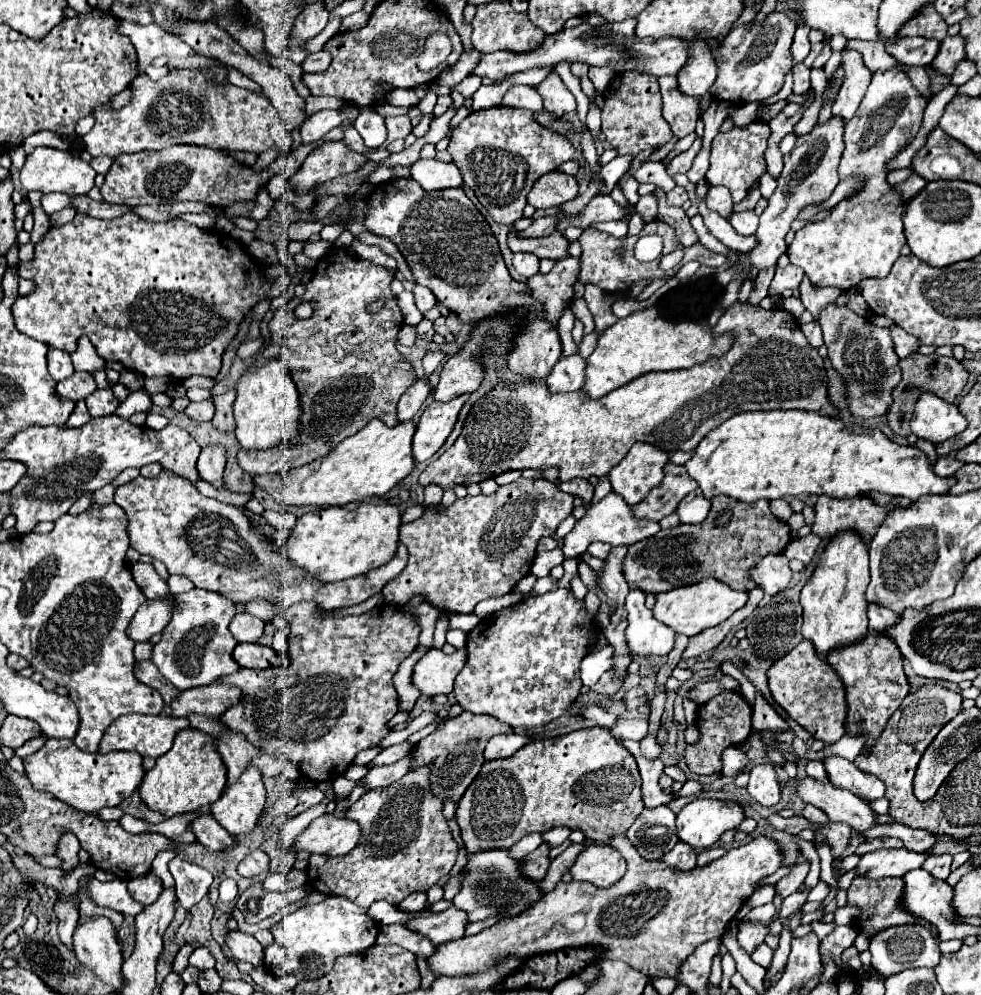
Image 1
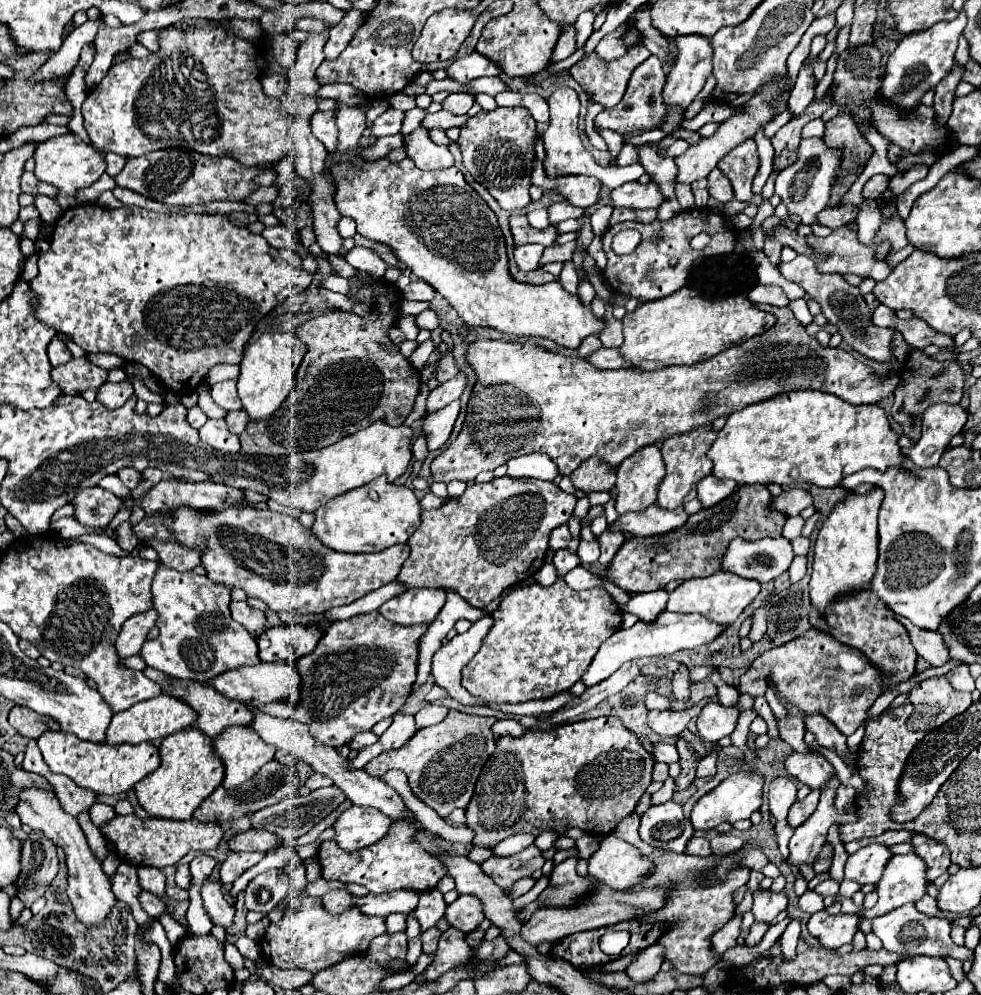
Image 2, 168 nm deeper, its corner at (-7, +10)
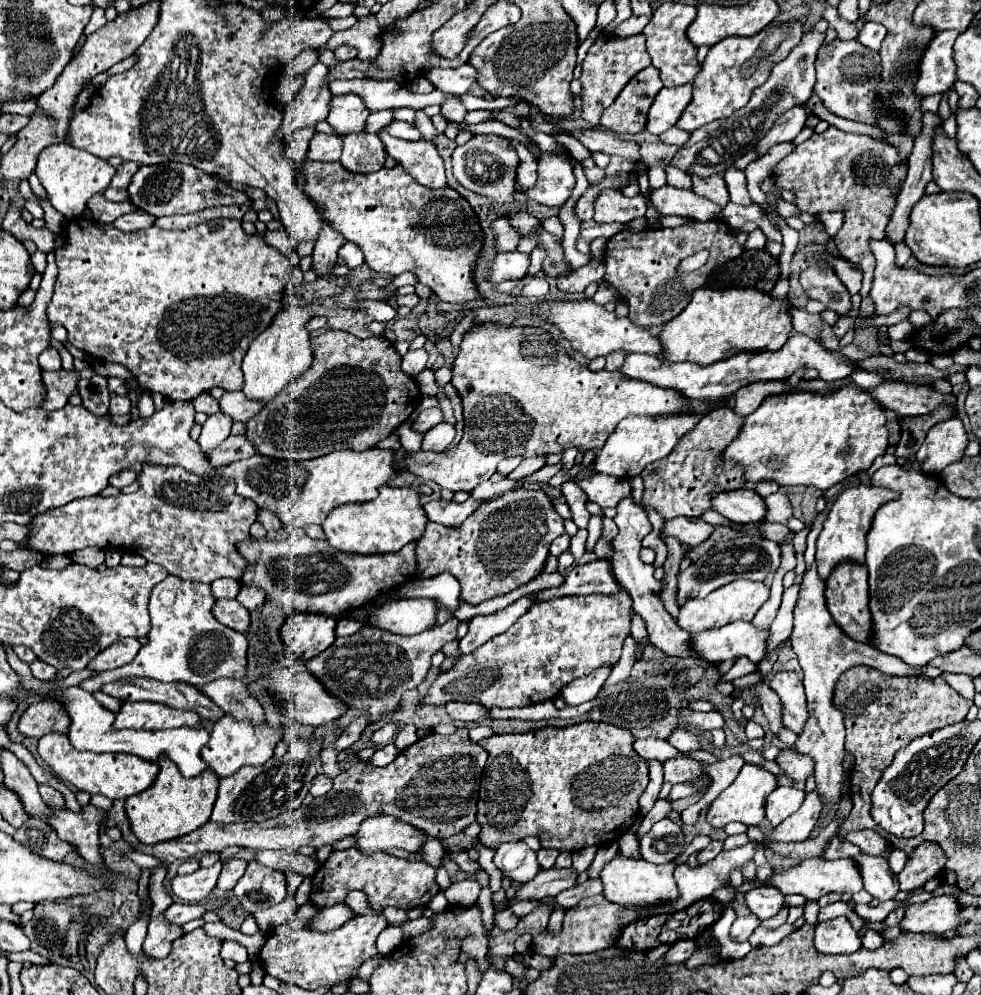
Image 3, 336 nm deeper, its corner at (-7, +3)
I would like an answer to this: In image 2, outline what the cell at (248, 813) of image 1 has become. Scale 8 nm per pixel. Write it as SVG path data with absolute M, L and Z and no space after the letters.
M229 726L213 738L213 750L225 766L223 786L235 790L249 780L257 768L273 760L277 748L265 744L251 726Z

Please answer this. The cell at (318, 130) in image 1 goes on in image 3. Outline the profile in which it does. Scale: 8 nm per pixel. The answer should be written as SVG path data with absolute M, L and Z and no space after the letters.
M315 133L309 143L307 157L311 161L339 161L341 147L343 147L343 139L339 135Z

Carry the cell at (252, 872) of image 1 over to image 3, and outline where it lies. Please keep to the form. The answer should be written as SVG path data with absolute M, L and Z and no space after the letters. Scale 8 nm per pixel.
M237 857L225 861L221 875L219 875L219 881L217 881L217 887L223 891L231 891L237 885L237 881L243 877L245 867L247 867L247 861L237 859Z

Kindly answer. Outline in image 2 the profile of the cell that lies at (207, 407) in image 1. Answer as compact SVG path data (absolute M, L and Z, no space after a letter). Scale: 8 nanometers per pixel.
M227 380L227 382L219 382L213 386L213 400L225 410L243 410L235 384L237 384L235 380Z

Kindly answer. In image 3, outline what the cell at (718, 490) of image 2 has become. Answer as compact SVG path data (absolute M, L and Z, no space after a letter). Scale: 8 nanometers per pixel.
M737 489L723 491L721 495L713 495L713 509L723 517L737 523L763 521L765 517L765 501L755 489Z

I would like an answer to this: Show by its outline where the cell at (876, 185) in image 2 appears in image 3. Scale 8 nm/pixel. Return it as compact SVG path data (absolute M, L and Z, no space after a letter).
M841 211L839 213L821 213L819 219L823 221L829 237L835 237L837 231L841 229L841 225L843 225L843 213Z

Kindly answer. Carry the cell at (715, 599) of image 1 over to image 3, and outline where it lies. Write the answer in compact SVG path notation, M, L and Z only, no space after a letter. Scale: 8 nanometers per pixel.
M733 581L729 585L723 585L721 589L709 593L705 599L687 599L687 603L683 603L679 607L679 617L677 623L689 631L689 633L697 633L701 629L709 629L709 627L723 627L727 623L733 623L737 619L743 621L751 621L753 615L757 613L757 609L769 599L769 589L763 583L753 583L753 581Z

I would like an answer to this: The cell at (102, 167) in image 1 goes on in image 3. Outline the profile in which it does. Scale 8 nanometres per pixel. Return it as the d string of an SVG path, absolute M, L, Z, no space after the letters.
M125 161L125 163L121 163L121 165L117 167L117 173L115 173L115 177L111 179L109 187L127 189L127 185L129 185L129 181L131 181L131 175L133 175L137 169L139 169L139 165L133 163L133 161Z

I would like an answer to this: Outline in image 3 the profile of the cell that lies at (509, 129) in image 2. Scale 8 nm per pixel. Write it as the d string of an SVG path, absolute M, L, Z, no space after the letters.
M477 135L471 137L469 143L457 147L453 151L453 173L457 181L469 191L489 197L499 205L507 205L515 201L515 177L517 177L519 157L511 147L509 139L499 135Z

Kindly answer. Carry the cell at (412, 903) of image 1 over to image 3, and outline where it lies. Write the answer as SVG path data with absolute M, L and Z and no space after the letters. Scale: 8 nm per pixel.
M337 903L333 907L325 907L317 913L317 917L311 919L311 927L317 931L333 931L337 927L341 927L343 923L347 923L351 917L355 917L355 913L345 905L345 903Z

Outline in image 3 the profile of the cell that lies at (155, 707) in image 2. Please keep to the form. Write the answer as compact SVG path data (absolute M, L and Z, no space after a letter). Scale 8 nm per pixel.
M137 701L125 703L117 711L117 719L113 723L115 729L173 729L173 727L203 727L201 717L195 711L179 711L161 703Z

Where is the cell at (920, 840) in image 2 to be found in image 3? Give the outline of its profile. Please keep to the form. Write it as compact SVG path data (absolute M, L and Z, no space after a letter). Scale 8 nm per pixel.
M921 843L913 849L913 855L907 859L903 871L897 875L901 891L911 891L923 887L933 877L939 877L945 869L949 857L937 847L937 843Z

